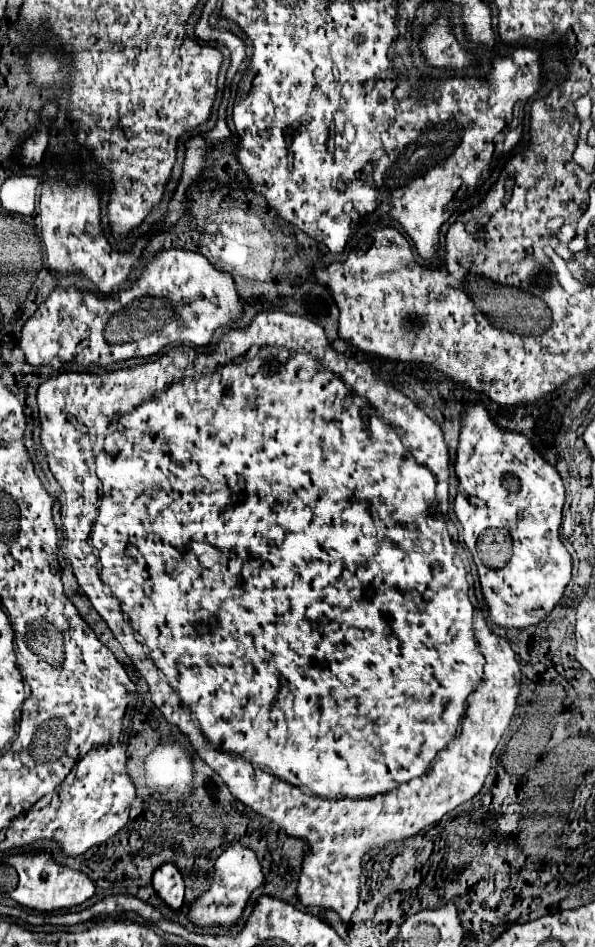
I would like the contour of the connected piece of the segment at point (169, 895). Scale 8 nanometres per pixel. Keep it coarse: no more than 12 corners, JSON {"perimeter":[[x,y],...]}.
{"perimeter":[[162,864],[152,880],[158,896],[174,910],[184,902],[184,878]]}

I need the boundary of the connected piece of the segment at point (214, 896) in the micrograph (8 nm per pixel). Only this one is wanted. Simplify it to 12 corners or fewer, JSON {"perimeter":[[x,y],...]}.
{"perimeter":[[233,844],[210,888],[188,908],[200,928],[232,928],[264,875],[255,852]]}

